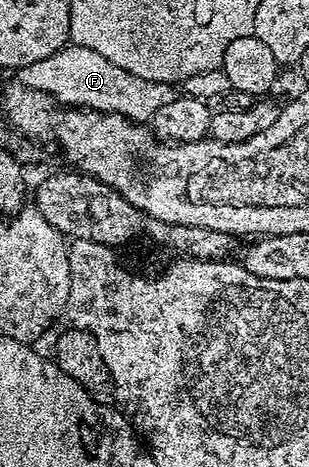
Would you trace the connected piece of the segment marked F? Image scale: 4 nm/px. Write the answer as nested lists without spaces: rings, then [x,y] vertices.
[[[72,44],[55,52],[55,56],[47,56],[47,60],[27,64],[19,71],[19,81],[23,86],[51,95],[60,105],[102,110],[104,114],[118,114],[138,124],[148,123],[163,104],[171,104],[171,100],[179,97],[176,85],[143,80],[143,76],[135,76],[127,72],[127,68],[119,68],[119,64],[111,64],[107,56]]]

